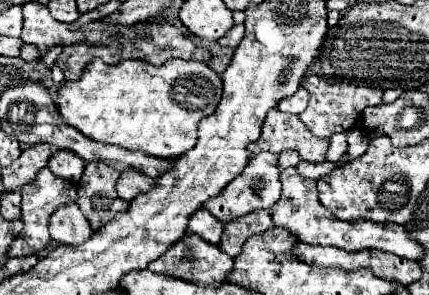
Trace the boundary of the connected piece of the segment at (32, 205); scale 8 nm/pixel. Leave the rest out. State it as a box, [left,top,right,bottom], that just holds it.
[19,168,77,256]

